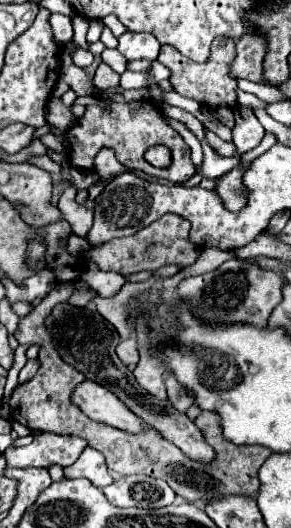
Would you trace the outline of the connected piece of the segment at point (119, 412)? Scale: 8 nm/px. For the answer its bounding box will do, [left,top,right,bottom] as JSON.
[72,380,144,432]

